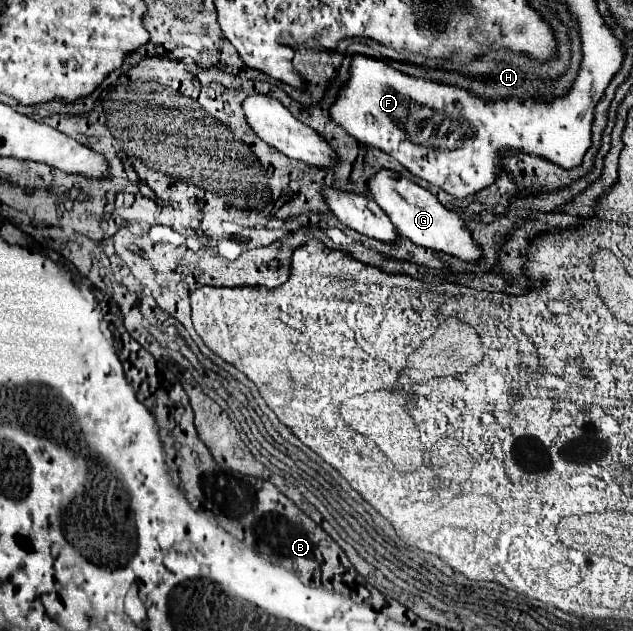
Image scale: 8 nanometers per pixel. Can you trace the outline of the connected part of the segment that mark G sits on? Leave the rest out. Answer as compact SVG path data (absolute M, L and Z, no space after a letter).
M381 170L369 180L369 194L381 206L381 210L389 216L389 220L399 230L399 234L409 238L413 244L439 250L463 262L477 262L483 256L483 250L473 240L473 234L467 228L467 222L459 214L447 210L429 190L421 188L419 184L407 178L393 176L389 170Z

